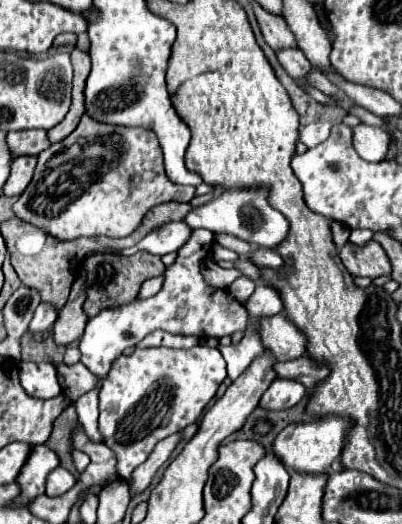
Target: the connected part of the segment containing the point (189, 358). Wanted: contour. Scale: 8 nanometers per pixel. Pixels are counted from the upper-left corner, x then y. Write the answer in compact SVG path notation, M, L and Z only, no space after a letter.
M206 344L188 350L164 346L144 348L134 350L130 356L120 356L120 364L110 368L102 384L98 418L104 440L116 452L120 476L130 478L134 468L148 458L152 452L152 438L156 444L162 438L180 432L190 422L198 422L224 378L226 362L222 354Z

